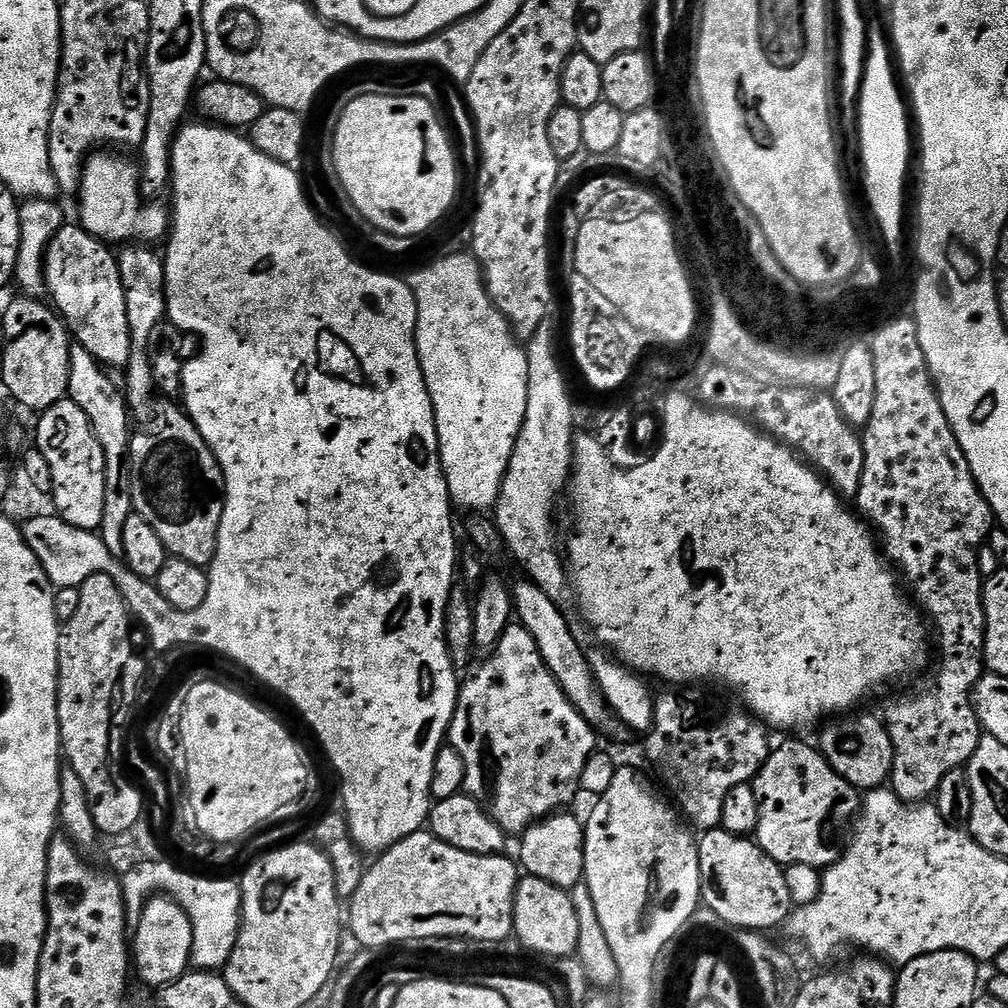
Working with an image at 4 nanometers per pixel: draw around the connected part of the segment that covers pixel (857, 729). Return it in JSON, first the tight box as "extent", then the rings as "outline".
{"extent":[818,714,894,790],"outline":[[[848,714],[843,718],[836,718],[825,723],[819,729],[821,730],[820,741],[818,741],[819,750],[828,759],[832,769],[858,790],[885,787],[892,775],[894,762],[894,750],[888,729],[879,715],[856,715],[860,714]]]}

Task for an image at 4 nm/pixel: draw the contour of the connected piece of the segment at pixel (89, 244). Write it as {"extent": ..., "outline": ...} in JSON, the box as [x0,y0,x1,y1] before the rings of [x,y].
{"extent":[44,223,132,369],"outline":[[[65,223],[44,255],[44,287],[47,295],[52,295],[51,303],[66,321],[75,343],[82,345],[101,365],[127,369],[132,339],[126,318],[126,294],[122,290],[117,253],[109,245],[97,240],[79,223]]]}

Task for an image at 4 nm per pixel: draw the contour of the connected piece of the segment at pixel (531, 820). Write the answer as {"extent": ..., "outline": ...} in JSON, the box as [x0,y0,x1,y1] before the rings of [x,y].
{"extent":[446,624,598,834],"outline":[[[509,624],[487,656],[488,660],[475,665],[476,673],[460,685],[446,740],[451,748],[458,750],[462,766],[466,766],[464,792],[490,806],[492,820],[505,834],[523,834],[544,817],[567,809],[564,807],[581,795],[582,769],[586,758],[597,751],[598,733],[578,714],[570,698],[566,698],[562,686],[558,686],[543,661],[534,636],[523,624]]]}

